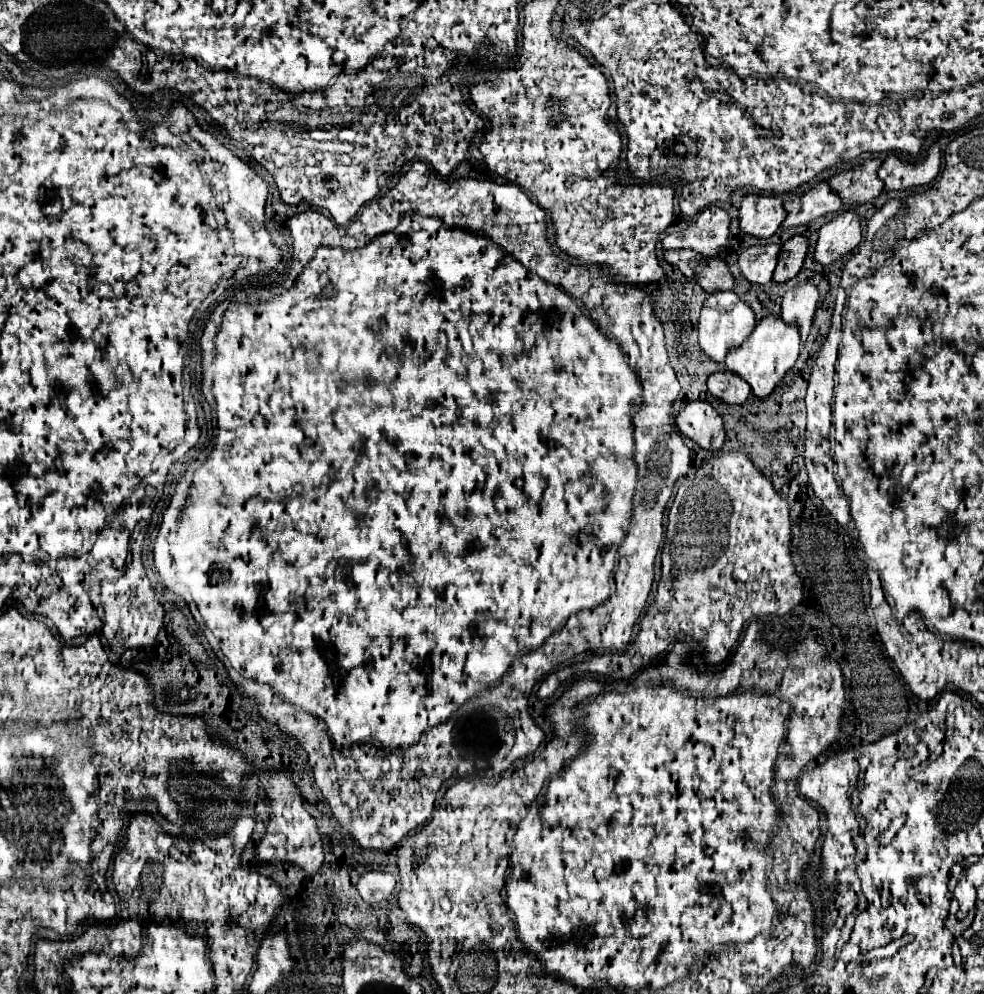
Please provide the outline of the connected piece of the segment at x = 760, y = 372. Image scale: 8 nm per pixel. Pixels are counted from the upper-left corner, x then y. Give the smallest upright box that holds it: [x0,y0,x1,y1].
[726,317,800,399]

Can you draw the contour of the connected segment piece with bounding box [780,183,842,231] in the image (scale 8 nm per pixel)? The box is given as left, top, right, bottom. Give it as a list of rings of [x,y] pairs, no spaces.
[[[820,183],[814,189],[806,191],[804,195],[786,195],[784,209],[786,219],[782,221],[780,229],[788,231],[800,225],[808,225],[820,217],[840,211],[842,201],[830,191],[828,183]]]

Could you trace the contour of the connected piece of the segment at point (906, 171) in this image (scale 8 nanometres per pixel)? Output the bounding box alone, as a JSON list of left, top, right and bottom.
[878,143,940,191]

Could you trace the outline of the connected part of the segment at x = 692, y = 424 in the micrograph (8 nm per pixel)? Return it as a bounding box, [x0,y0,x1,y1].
[676,401,726,453]

